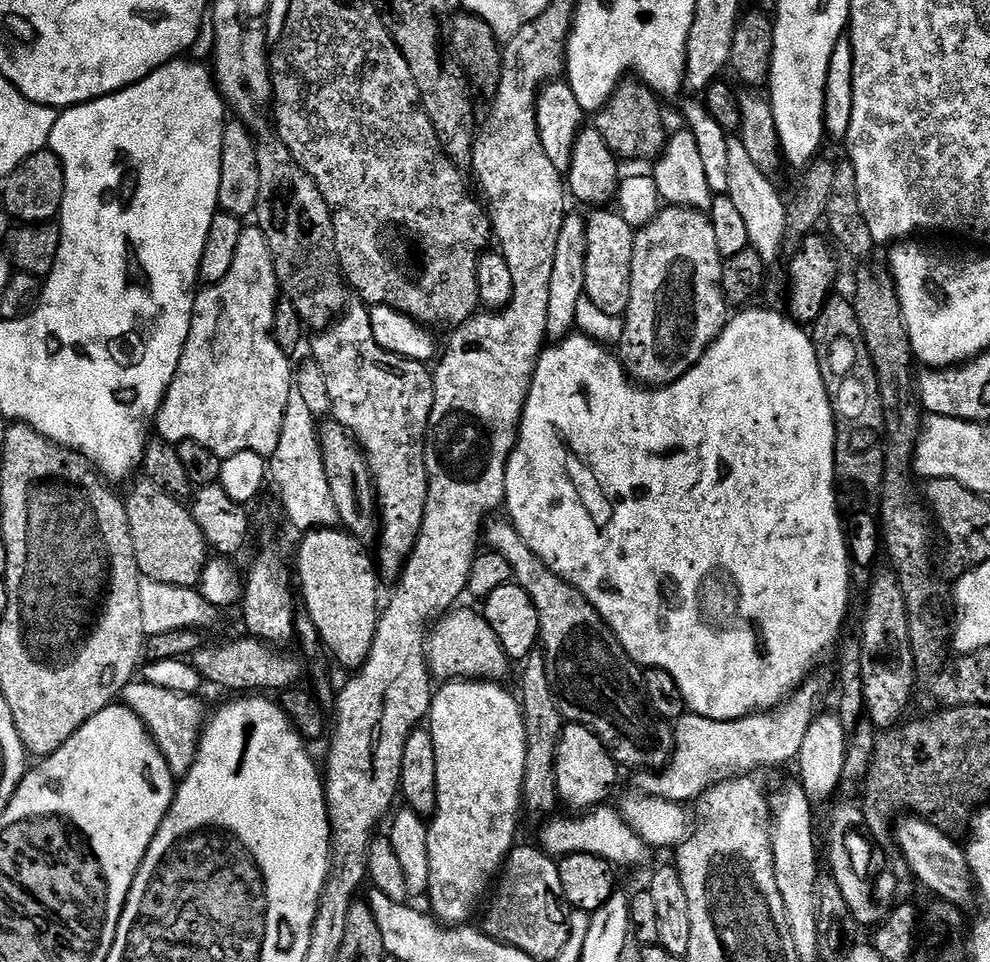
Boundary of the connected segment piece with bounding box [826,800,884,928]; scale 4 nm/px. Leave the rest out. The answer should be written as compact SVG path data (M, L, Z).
M840 800L838 802L828 816L829 826L826 834L828 860L830 862L830 868L828 870L836 884L838 884L848 904L853 921L856 924L859 923L862 926L872 928L880 923L883 919L884 912L876 904L872 886L861 870L866 870L871 866L874 860L872 854L874 844L863 832L863 828L865 827L863 809L851 801Z

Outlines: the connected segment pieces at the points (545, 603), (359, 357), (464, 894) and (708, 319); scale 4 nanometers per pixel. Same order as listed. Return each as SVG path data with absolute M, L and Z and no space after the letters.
M491 517L485 521L482 530L485 545L494 552L502 554L511 564L515 583L522 586L538 610L540 637L547 666L547 676L556 705L565 721L581 724L597 736L608 748L617 765L631 770L659 770L665 768L672 760L672 752L676 748L676 737L673 725L661 718L651 706L644 672L635 660L632 660L621 645L620 640L613 634L612 628L598 614L596 608L581 594L576 587L566 583L526 544L510 520Z
M352 302L328 325L315 333L311 359L315 360L326 378L330 398L331 419L346 426L348 433L356 439L368 463L372 485L376 487L378 501L378 545L380 560L378 572L389 582L399 580L404 563L418 542L422 530L422 518L426 514L428 497L428 471L424 461L424 436L428 433L430 410L434 406L434 382L429 365L423 360L408 360L378 346L374 338L371 311L363 303Z
M457 679L445 683L444 688L435 693L432 698L432 711L430 713L430 731L433 738L434 754L437 755L437 806L428 824L428 857L430 858L430 882L426 899L432 903L430 912L441 925L460 926L472 916L476 903L484 896L484 891L497 879L498 873L508 859L508 853L512 851L517 843L516 837L516 815L522 812L522 794L524 784L524 771L526 770L526 726L524 725L524 714L521 709L521 701L511 696L504 684L487 679Z
M668 206L661 207L655 218L635 233L635 238L634 254L632 255L632 289L630 290L628 310L622 317L624 333L618 345L618 359L624 365L624 371L628 373L635 383L651 389L662 388L664 385L672 384L678 378L682 378L704 357L709 346L720 337L720 332L724 329L725 323L729 319L730 305L725 300L724 291L722 290L724 260L720 256L718 244L715 242L714 226L711 219L703 211L695 208L673 210Z

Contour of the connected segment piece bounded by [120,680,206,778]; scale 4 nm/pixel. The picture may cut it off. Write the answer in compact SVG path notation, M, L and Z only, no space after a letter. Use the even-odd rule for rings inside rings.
M133 680L123 688L120 700L125 707L138 714L147 727L152 741L166 758L173 777L183 778L194 766L196 752L200 749L200 734L206 722L204 706L197 695L179 694L144 680Z

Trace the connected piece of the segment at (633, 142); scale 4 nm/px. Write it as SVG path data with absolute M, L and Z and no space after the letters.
M625 78L599 112L595 113L594 126L598 134L610 146L610 150L621 161L649 160L655 161L668 143L669 133L664 132L664 116L660 113L657 93L642 80Z

